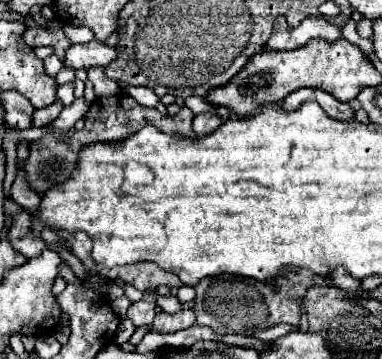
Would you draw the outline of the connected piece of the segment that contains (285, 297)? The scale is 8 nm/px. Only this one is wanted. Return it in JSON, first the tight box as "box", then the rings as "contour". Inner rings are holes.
{"box":[196,271,332,335],"contour":[[[294,271],[286,283],[282,283],[280,291],[274,293],[270,287],[262,287],[262,283],[254,283],[254,279],[242,279],[240,275],[218,275],[214,279],[202,279],[196,287],[196,323],[208,325],[218,335],[228,333],[244,333],[254,335],[256,331],[270,329],[278,323],[288,323],[298,327],[302,317],[302,299],[310,287],[332,287],[330,279],[310,275],[310,271]]]}

